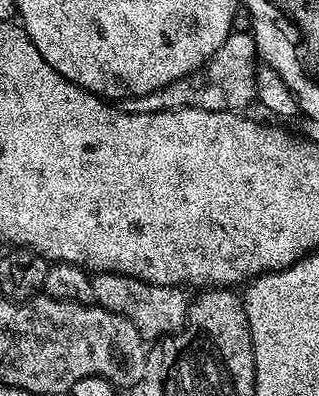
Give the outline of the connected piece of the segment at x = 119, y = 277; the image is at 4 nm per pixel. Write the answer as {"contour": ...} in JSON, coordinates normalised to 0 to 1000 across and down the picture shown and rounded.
{"contour":[[[285,692],[292,717],[295,770],[329,778],[367,798],[386,798],[442,838],[455,859],[520,854],[527,843],[558,843],[586,813],[592,753],[555,722],[495,722],[455,707],[429,707],[389,692]]]}

